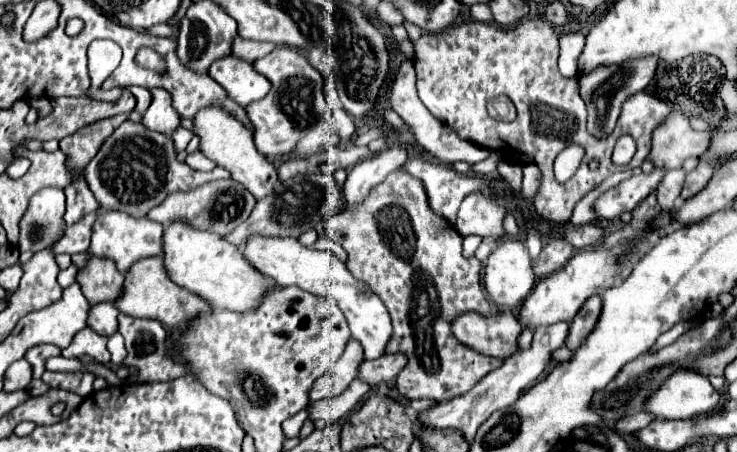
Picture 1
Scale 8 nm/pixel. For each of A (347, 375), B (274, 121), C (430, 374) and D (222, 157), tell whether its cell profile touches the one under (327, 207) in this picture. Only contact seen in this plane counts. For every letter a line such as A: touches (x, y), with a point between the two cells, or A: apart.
A: apart
B: apart
C: touches (331, 215)
D: touches (270, 194)

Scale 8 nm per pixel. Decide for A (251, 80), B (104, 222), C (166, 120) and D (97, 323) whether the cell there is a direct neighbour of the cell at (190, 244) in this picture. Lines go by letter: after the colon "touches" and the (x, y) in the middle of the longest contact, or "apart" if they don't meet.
A: apart
B: touches (162, 241)
C: apart
D: apart

